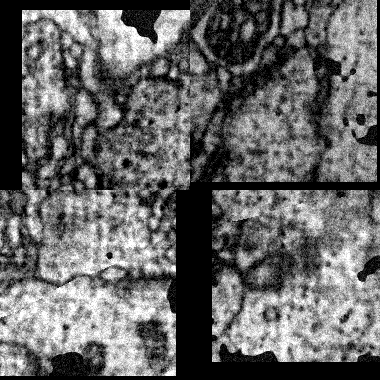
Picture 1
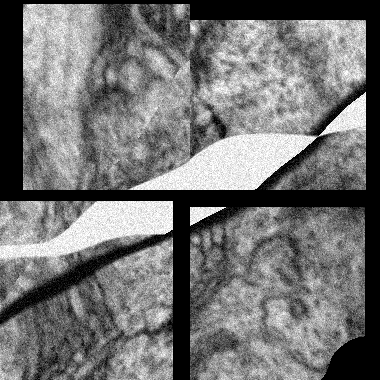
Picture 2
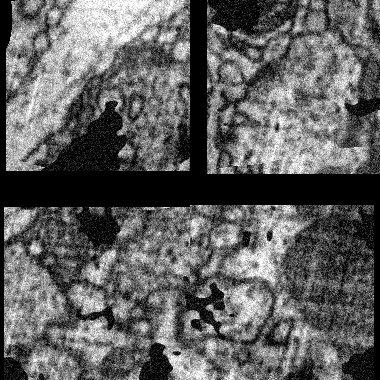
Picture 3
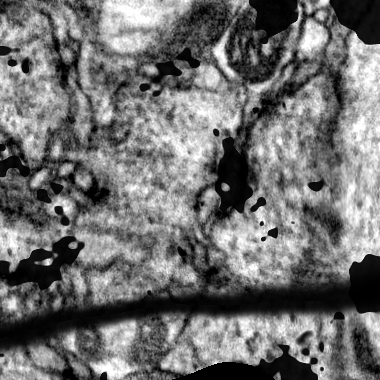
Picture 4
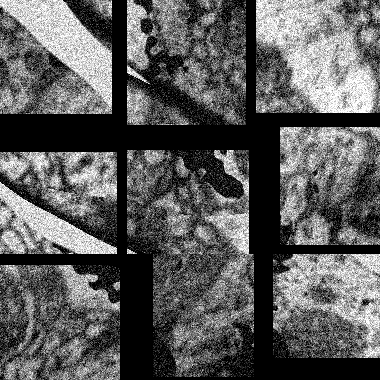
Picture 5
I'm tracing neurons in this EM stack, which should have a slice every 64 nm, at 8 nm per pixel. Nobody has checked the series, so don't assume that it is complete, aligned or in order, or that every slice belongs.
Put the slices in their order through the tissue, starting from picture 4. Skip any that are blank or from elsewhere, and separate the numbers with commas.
4, 1, 2, 5, 3

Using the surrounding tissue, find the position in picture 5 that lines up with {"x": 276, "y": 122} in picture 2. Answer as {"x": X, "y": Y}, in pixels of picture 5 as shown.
{"x": 331, "y": 284}

